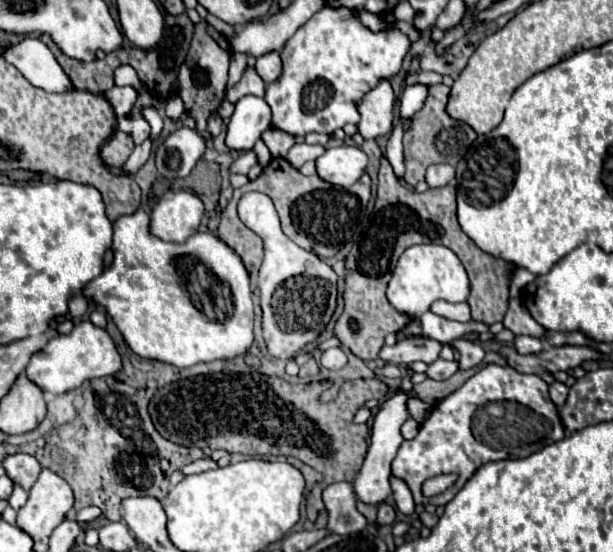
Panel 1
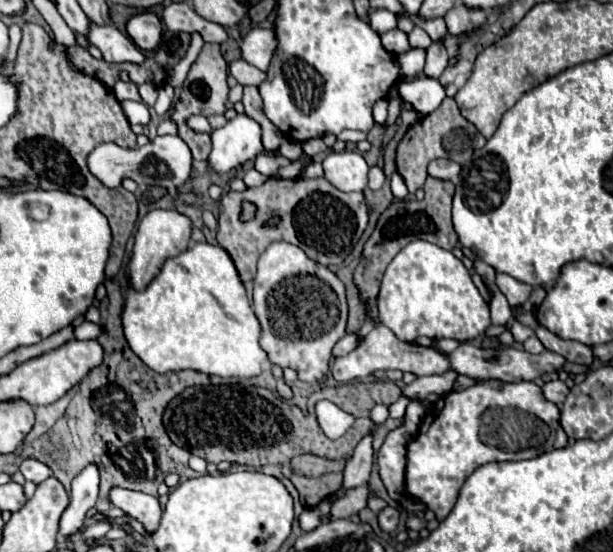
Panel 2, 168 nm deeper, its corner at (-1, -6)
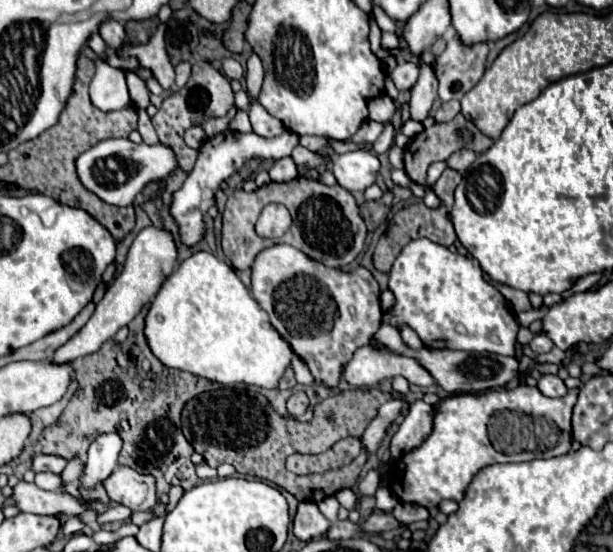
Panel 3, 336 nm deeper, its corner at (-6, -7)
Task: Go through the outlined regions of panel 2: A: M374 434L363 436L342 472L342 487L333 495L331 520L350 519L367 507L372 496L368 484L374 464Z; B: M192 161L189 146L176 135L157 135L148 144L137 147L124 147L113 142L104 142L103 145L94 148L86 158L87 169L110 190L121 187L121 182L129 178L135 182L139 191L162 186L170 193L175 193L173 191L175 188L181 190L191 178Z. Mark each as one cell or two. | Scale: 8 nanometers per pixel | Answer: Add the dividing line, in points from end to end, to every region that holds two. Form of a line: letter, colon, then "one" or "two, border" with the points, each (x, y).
A: two, border (367, 483), (348, 487), (338, 497), (334, 498)
B: one

